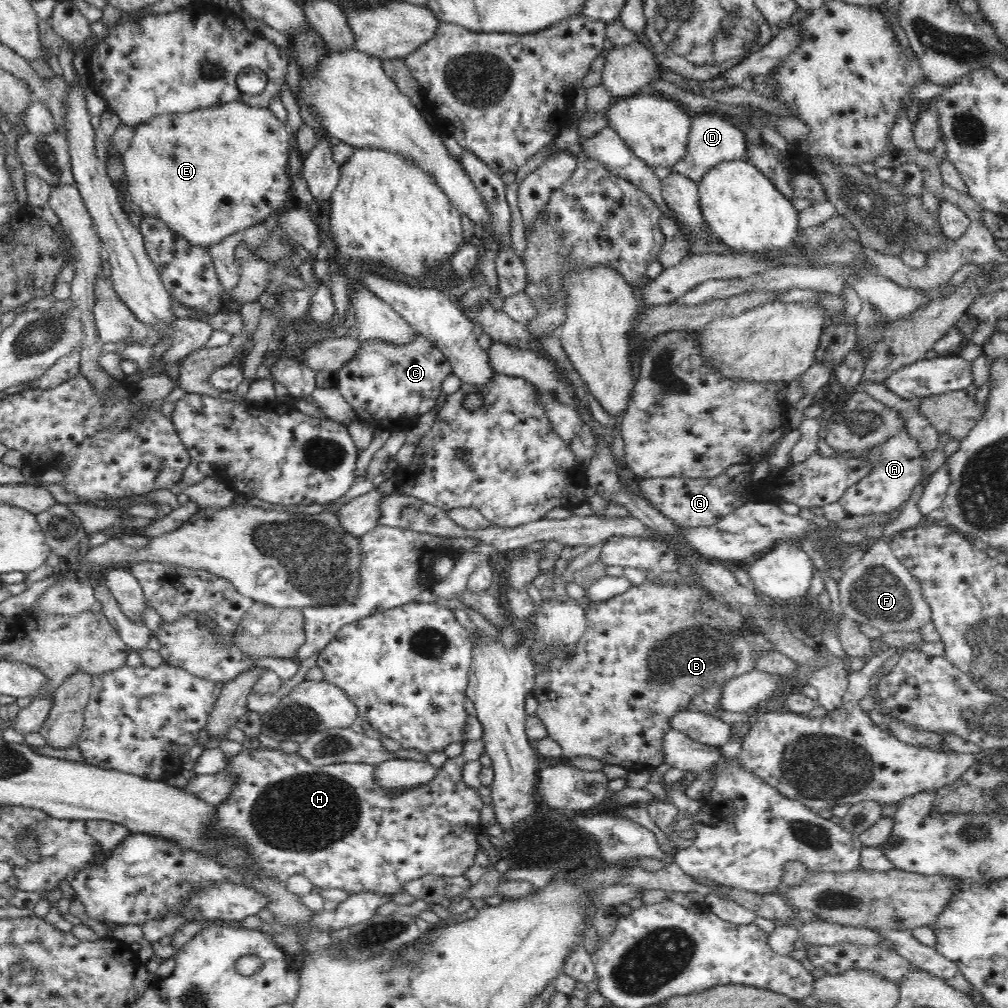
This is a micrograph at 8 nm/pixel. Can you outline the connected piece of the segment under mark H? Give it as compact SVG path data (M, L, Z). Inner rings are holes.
M478 739L475 741L466 741L463 744L462 753L455 758L448 758L441 768L438 768L434 778L418 788L410 790L400 790L400 792L390 792L382 788L375 781L375 768L377 765L356 763L328 764L326 766L312 766L307 760L304 760L297 752L294 754L284 754L281 749L271 749L260 746L257 749L243 749L236 756L228 758L226 771L234 775L234 788L230 792L227 800L222 805L216 805L216 818L212 822L212 830L206 832L206 837L215 839L218 835L228 835L234 841L240 841L244 845L250 856L256 860L256 873L264 877L276 877L278 881L286 881L293 874L302 874L306 876L314 887L321 890L330 890L330 888L340 888L346 890L349 895L356 893L382 893L394 895L403 892L404 885L411 880L419 879L424 875L436 875L457 877L464 873L475 863L476 853L481 847L476 839L476 830L480 828L480 810L486 803L480 796L477 789L470 788L462 781L462 766L468 760L476 760L484 754L484 741Z

